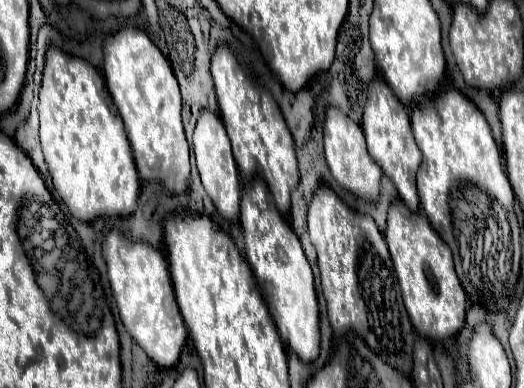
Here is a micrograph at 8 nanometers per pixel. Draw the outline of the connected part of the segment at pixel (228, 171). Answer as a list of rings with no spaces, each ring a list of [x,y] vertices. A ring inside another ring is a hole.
[[[202,112],[202,116],[196,122],[194,128],[194,156],[196,156],[196,166],[200,170],[200,178],[204,184],[206,194],[212,198],[216,210],[226,218],[226,220],[236,220],[240,214],[240,180],[238,180],[238,168],[230,150],[230,140],[224,130],[222,120],[212,114],[212,112]]]

